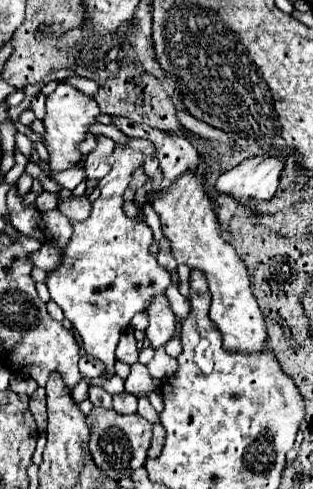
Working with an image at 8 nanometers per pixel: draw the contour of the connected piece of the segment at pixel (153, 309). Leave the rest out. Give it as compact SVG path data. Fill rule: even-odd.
M165 294L155 296L155 300L151 300L151 304L145 308L145 314L149 318L149 328L145 336L151 340L153 348L159 348L167 340L171 340L175 332L175 314L169 306L167 296Z

